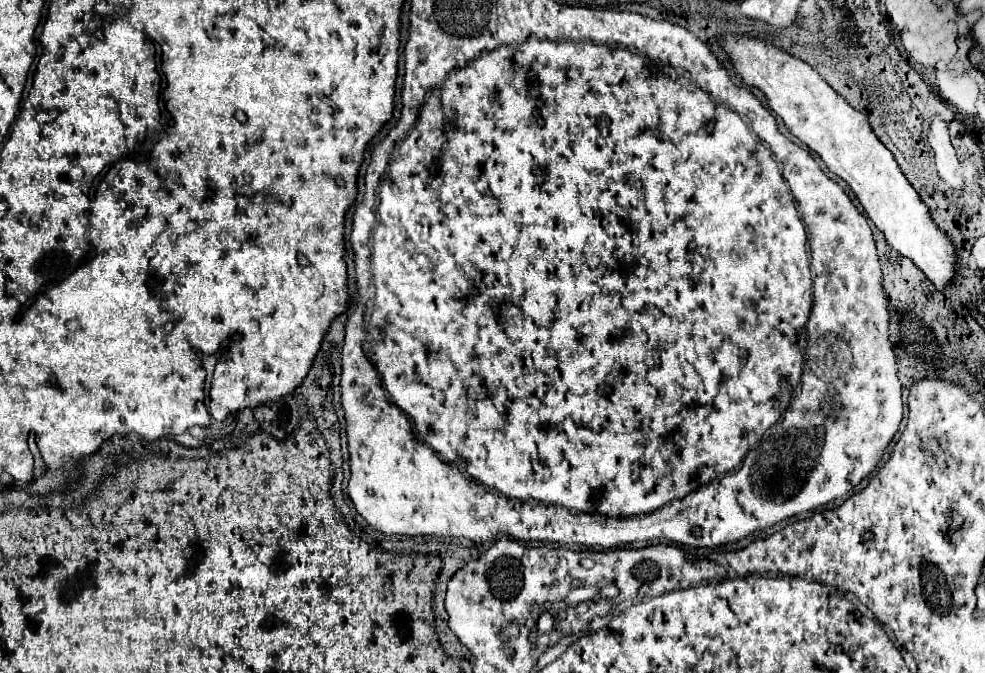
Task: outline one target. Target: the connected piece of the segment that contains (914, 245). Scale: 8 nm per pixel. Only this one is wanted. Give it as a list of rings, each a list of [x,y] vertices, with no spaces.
[[[728,34],[722,36],[720,44],[732,58],[734,70],[744,82],[766,94],[770,108],[784,120],[786,128],[814,150],[832,174],[840,176],[852,188],[868,218],[884,232],[888,244],[910,258],[938,290],[944,290],[956,274],[956,250],[948,236],[936,228],[928,206],[906,180],[892,152],[874,136],[868,118],[854,110],[800,58],[750,36]]]

